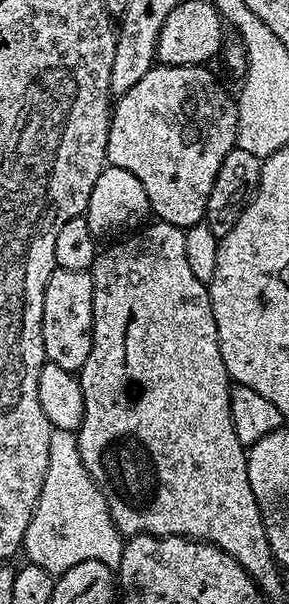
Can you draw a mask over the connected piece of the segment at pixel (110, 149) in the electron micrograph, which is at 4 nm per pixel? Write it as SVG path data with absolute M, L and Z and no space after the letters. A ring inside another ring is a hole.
M154 65L145 73L137 85L133 85L128 92L118 96L114 100L113 110L111 112L111 128L109 129L109 141L107 142L108 164L112 167L120 167L129 173L133 173L133 177L137 177L137 181L141 181L141 189L145 189L145 197L149 197L149 205L156 220L168 223L169 225L177 225L184 229L204 222L207 214L207 206L209 205L209 193L213 193L213 181L217 181L217 171L221 169L221 161L225 161L227 154L237 145L235 138L237 137L239 105L236 96L232 92L230 95L219 84L218 77L213 72L207 70L211 69L203 65L197 67L186 67L185 65L165 67L162 65Z

